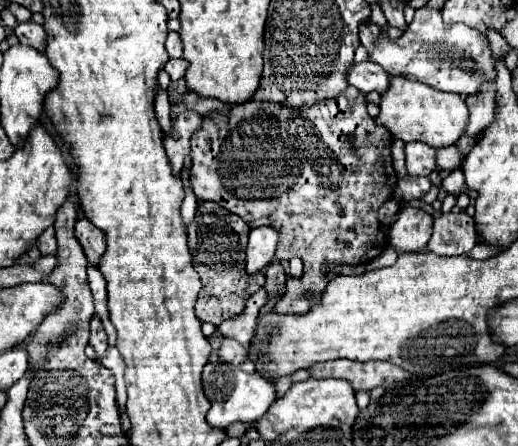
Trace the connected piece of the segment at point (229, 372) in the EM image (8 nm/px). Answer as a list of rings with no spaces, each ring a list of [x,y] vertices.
[[[209,362],[203,368],[203,390],[207,400],[211,402],[211,408],[207,412],[207,422],[223,430],[233,422],[247,422],[247,424],[257,422],[275,402],[273,382],[267,382],[267,378],[259,374],[247,374],[237,366],[225,362]]]

